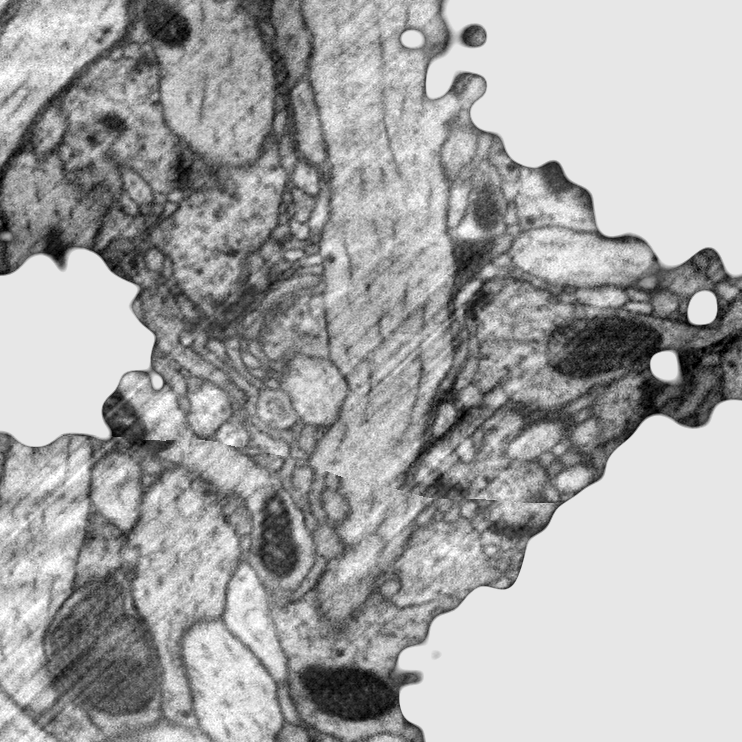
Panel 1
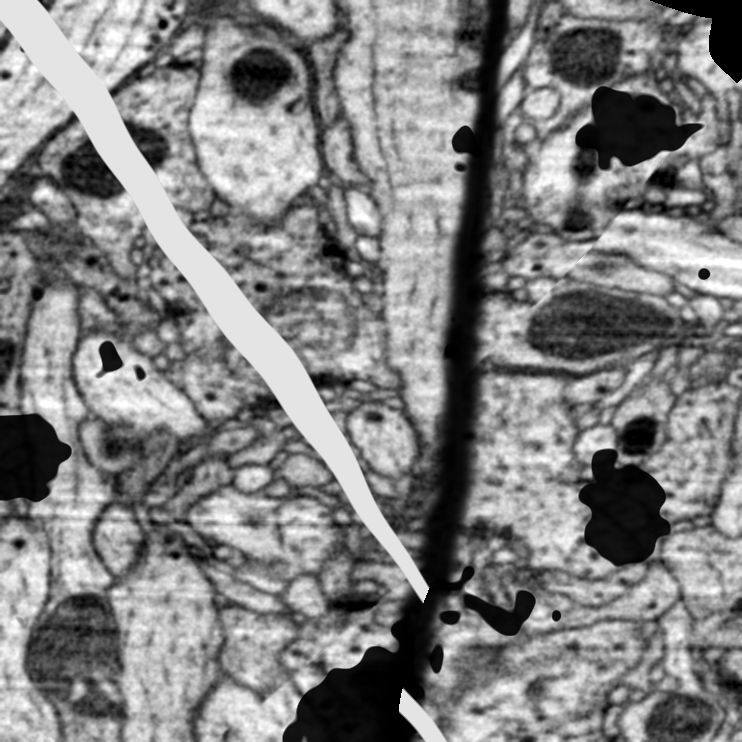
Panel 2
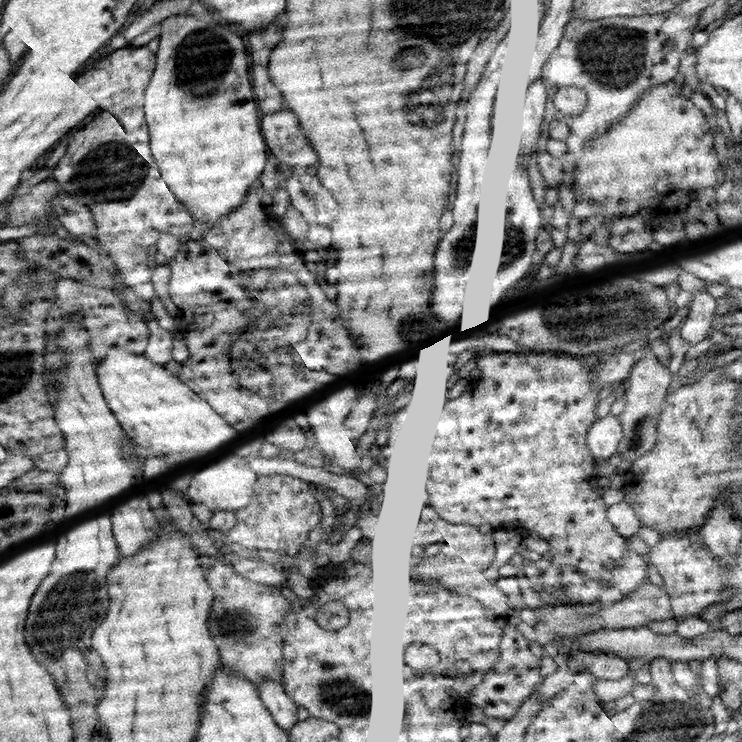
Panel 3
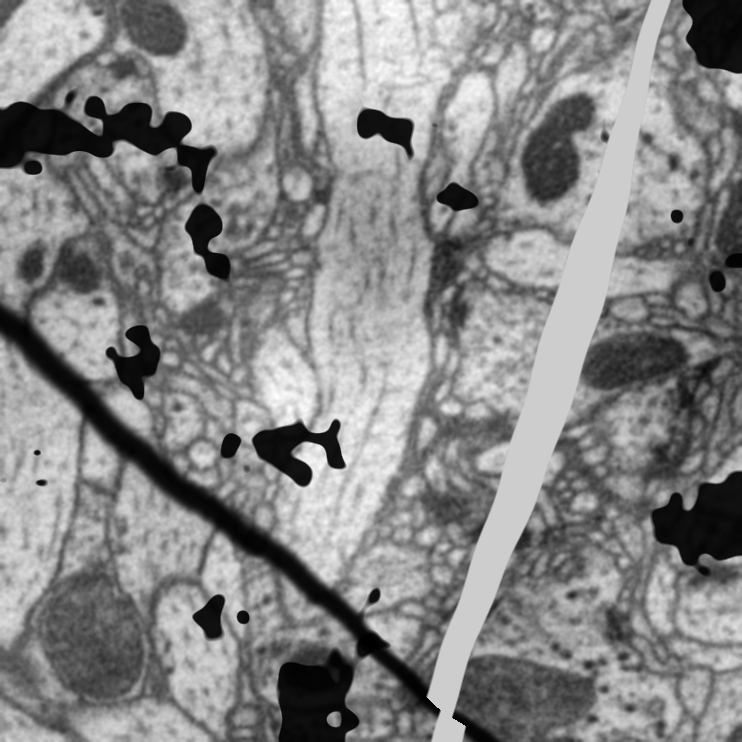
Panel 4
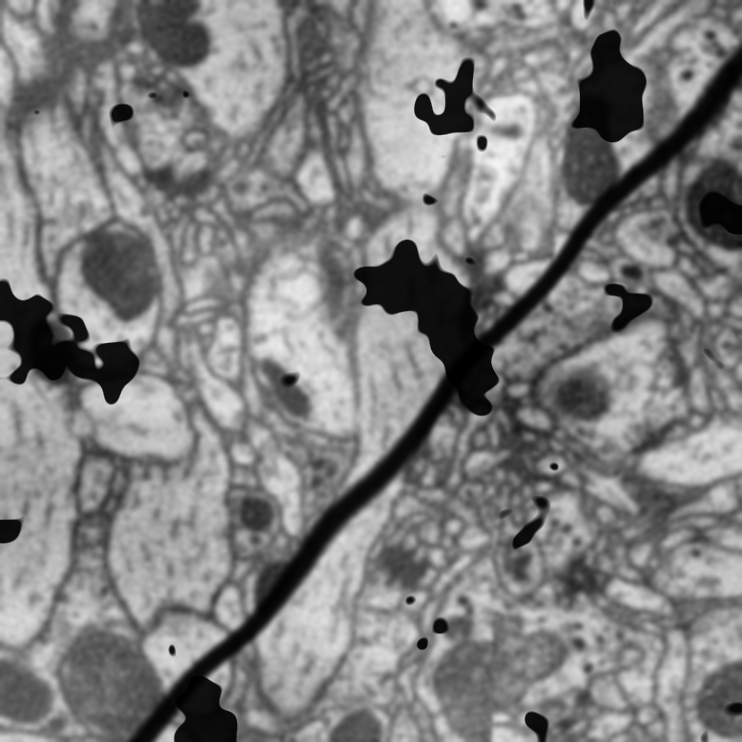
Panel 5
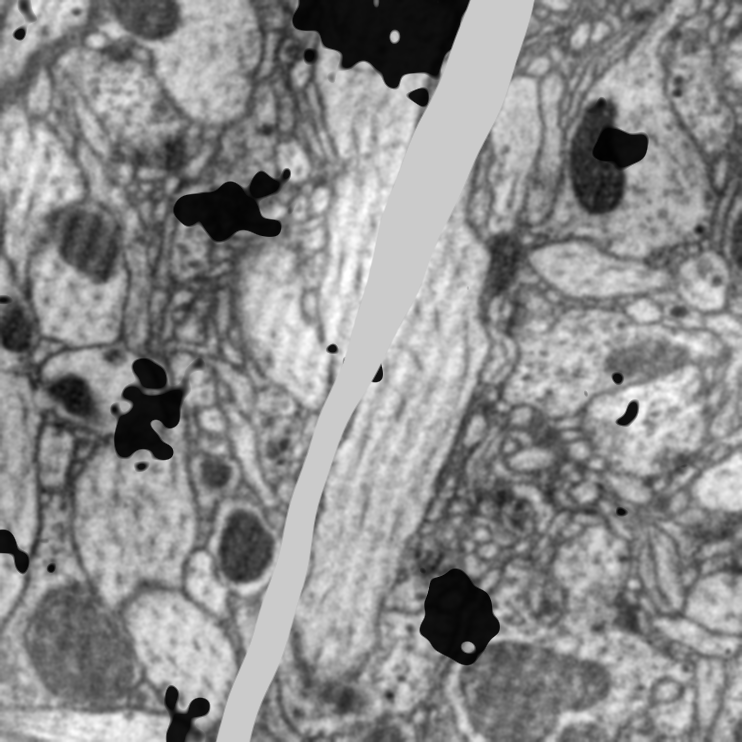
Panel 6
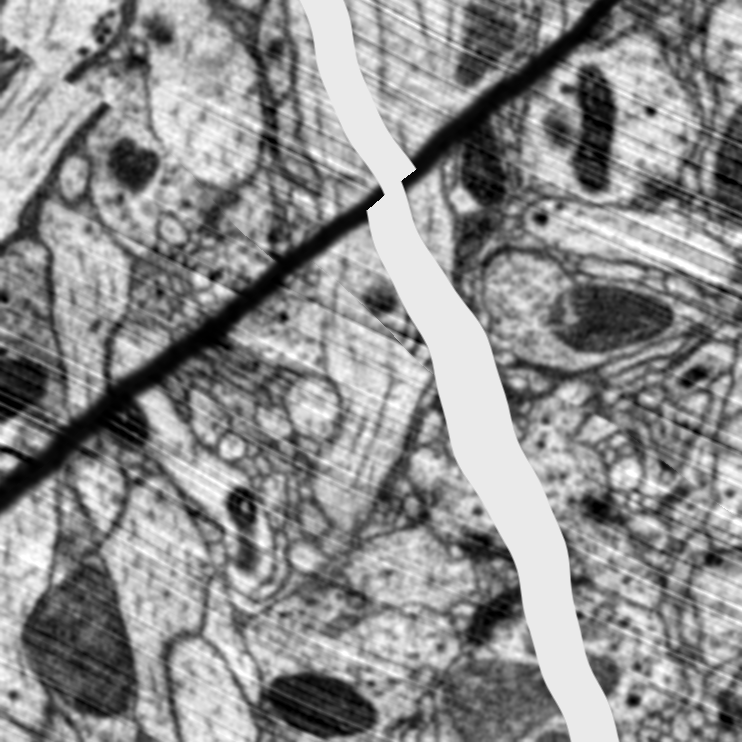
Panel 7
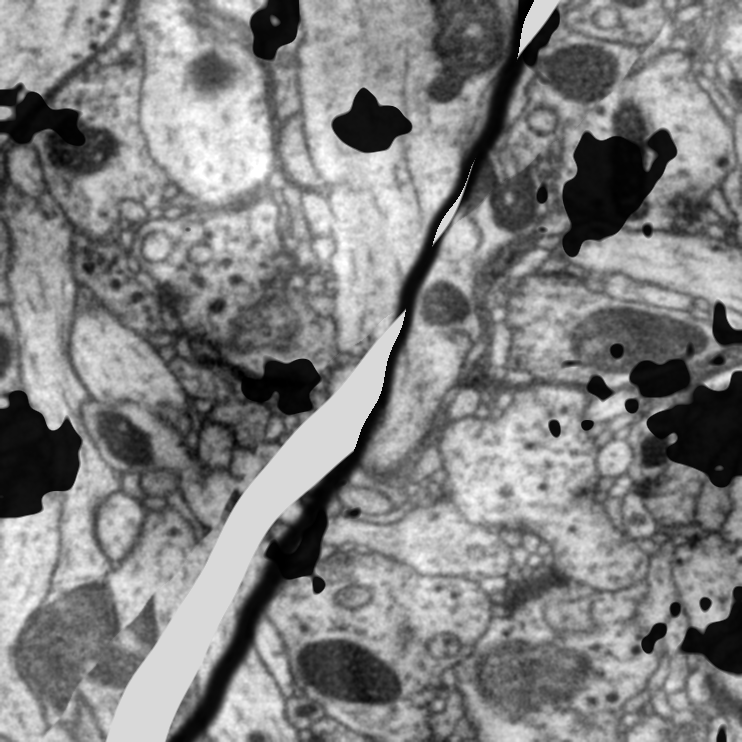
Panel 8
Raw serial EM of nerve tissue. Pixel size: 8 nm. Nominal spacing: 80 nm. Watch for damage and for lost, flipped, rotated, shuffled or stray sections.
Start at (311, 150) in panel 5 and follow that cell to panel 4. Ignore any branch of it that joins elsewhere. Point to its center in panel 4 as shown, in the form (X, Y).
(300, 187)

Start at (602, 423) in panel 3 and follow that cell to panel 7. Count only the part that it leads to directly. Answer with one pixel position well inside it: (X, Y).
(626, 474)

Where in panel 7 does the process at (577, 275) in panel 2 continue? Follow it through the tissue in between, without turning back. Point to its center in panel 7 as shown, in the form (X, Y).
(593, 267)

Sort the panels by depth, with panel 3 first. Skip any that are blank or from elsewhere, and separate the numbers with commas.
3, 2, 8, 7, 1, 4, 6, 5

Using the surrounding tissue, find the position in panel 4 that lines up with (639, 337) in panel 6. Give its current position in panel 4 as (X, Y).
(623, 338)

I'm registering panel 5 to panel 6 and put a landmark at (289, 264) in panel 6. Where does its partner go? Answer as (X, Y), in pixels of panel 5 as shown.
(316, 294)

